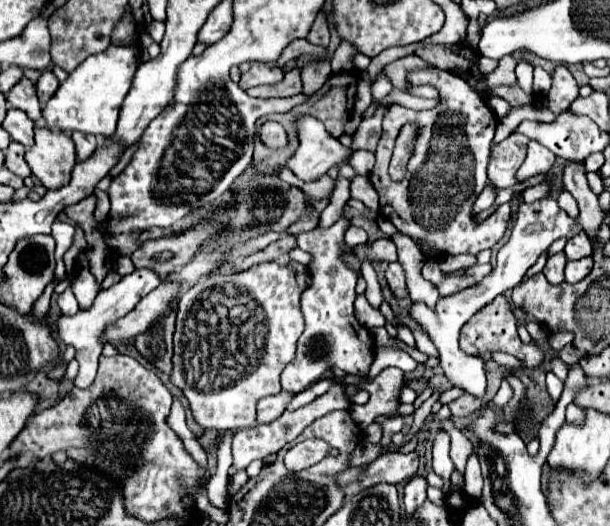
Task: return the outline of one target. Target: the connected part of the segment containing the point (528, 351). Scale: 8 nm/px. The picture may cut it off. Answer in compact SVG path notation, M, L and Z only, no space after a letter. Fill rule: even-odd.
M501 294L499 298L495 298L487 306L483 306L483 310L479 310L479 314L473 314L465 322L465 326L461 330L459 344L461 344L461 350L465 354L473 354L473 356L475 354L485 354L485 352L507 352L507 354L513 354L515 358L519 358L529 368L535 368L543 360L543 352L537 346L525 346L519 340L515 316L513 316L513 308L507 302L505 294Z

